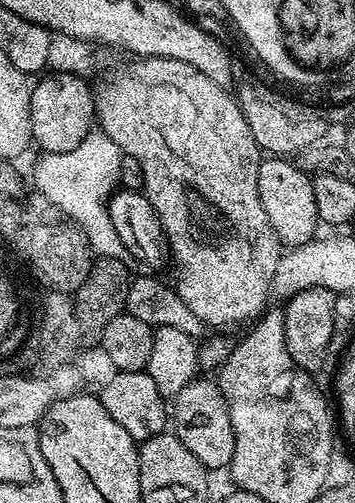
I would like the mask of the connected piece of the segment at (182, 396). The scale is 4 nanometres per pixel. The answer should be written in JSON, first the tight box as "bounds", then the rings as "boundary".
{"bounds":[171,378,235,470],"boundary":[[[195,378],[171,400],[171,431],[173,435],[199,458],[206,470],[213,468],[228,469],[235,454],[235,430],[231,426],[231,414],[216,379]]]}

